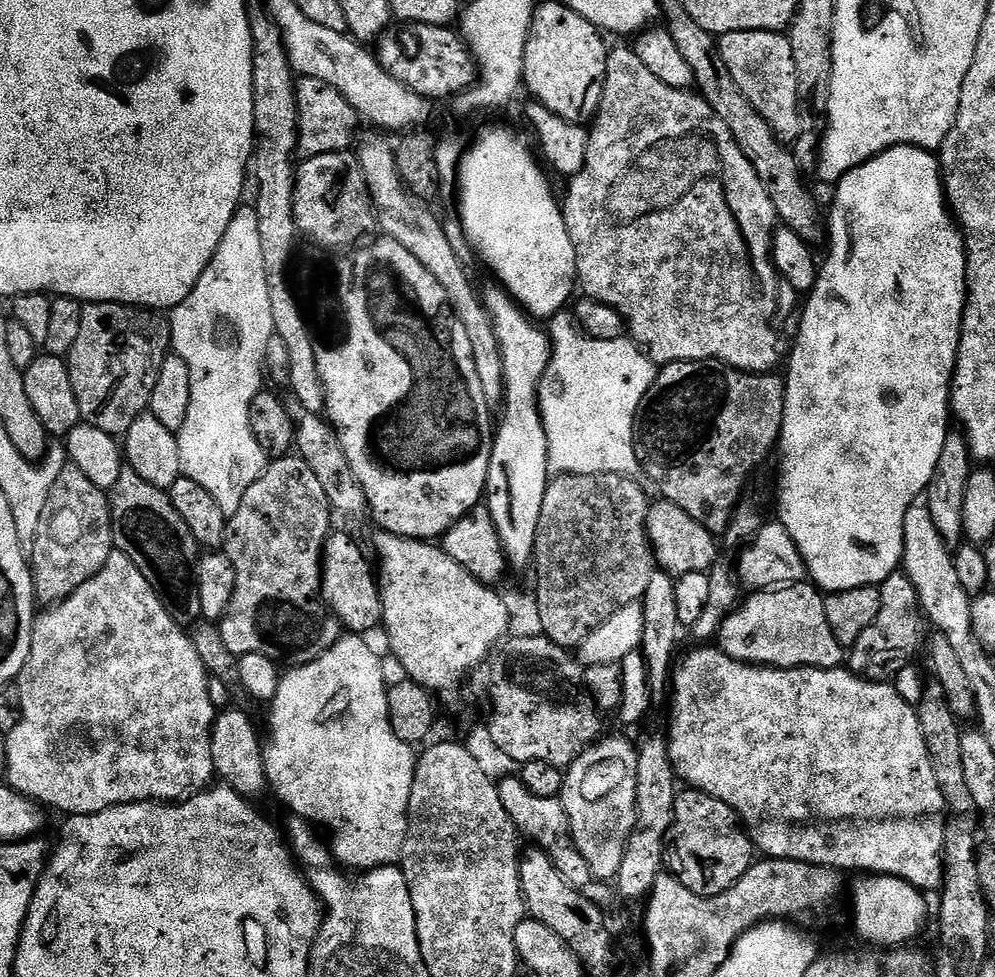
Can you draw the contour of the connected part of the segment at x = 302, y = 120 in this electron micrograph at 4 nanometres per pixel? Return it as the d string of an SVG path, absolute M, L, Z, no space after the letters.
M301 76L296 82L296 105L298 106L296 155L301 161L314 158L318 154L347 152L357 143L356 127L362 124L361 117L356 115L350 102L346 102L346 98L342 98L342 94L334 90L334 86L318 78Z

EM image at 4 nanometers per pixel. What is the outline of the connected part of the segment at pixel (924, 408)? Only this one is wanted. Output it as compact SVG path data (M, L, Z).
M899 144L896 148L887 148L882 154L870 158L862 166L850 170L834 186L832 209L826 212L826 241L828 240L828 257L822 260L816 274L816 284L807 293L804 313L800 316L800 329L796 332L796 345L792 348L792 358L788 362L788 376L784 385L784 421L780 431L778 456L780 452L780 477L776 480L776 512L778 523L794 538L798 554L802 554L804 566L811 583L825 593L831 594L842 590L854 590L862 586L878 586L890 574L901 567L904 559L904 535L902 526L906 522L906 510L910 510L927 493L930 478L934 478L934 466L938 466L938 457L942 454L942 445L946 443L950 431L950 393L952 390L952 372L956 368L956 351L960 345L960 327L964 321L964 302L968 295L968 254L964 247L964 238L957 221L954 219L944 195L944 182L940 171L940 161L927 148L912 148L909 144Z

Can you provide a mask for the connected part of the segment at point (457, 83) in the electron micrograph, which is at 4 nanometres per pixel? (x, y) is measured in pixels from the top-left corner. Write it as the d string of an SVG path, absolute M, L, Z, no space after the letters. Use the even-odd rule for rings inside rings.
M413 24L410 31L412 31L412 52L407 52L400 45L400 36L395 30L383 32L374 41L376 61L382 66L382 70L386 70L386 74L390 74L390 78L398 78L402 86L414 90L414 94L424 97L429 102L444 99L447 101L460 92L467 92L477 83L476 60L471 50L451 27Z

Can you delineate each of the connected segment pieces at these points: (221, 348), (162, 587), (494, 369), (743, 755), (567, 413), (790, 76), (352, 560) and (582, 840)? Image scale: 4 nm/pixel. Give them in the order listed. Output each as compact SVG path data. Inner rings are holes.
M239 211L234 214L234 218L230 218L230 226L226 226L226 234L222 238L214 258L206 266L202 278L198 278L194 290L190 290L188 297L177 308L171 309L168 320L171 351L178 358L182 358L182 362L186 362L190 366L190 411L186 413L186 422L182 422L182 430L176 437L180 455L180 471L186 478L198 482L198 486L202 486L208 491L214 497L214 502L218 502L218 506L222 506L224 515L227 517L232 516L238 510L238 506L242 506L242 497L246 494L246 490L250 490L250 486L254 486L256 479L263 474L264 469L270 463L269 457L265 456L262 446L258 446L258 442L250 430L250 406L254 402L256 393L265 387L264 372L260 369L260 363L268 356L268 343L274 340L276 327L274 326L274 314L270 314L270 290L266 287L266 269L262 266L262 238L256 229L255 215L248 214L245 220L244 215L243 211Z
M126 466L110 489L110 503L115 551L126 554L126 558L138 566L142 578L150 582L154 594L158 594L162 606L166 606L166 614L170 614L174 623L195 625L202 617L202 602L198 599L194 575L198 545L178 510L174 510L167 491L150 486L146 478L134 474L134 470Z
M372 134L359 141L358 159L360 169L366 180L368 194L372 199L372 206L376 210L376 223L379 231L387 239L398 242L398 246L406 246L434 278L438 278L442 290L446 290L448 305L454 310L454 314L462 322L466 329L466 335L470 338L470 346L474 350L474 370L478 370L478 379L482 381L482 392L486 397L489 407L496 408L503 403L504 397L504 371L502 370L500 344L493 332L492 319L484 308L481 293L476 292L470 277L464 273L460 265L460 256L452 245L450 237L444 233L440 220L434 213L428 212L429 205L416 199L408 193L408 187L402 182L396 165L396 153L393 145L383 140L380 134Z
M696 646L692 653L685 658L684 661L675 665L672 679L670 681L670 692L672 688L672 717L668 720L668 732L666 731L666 739L668 741L668 753L670 754L670 762L672 769L676 771L677 777L681 781L684 780L689 789L705 792L714 798L718 798L718 802L726 802L726 806L730 806L736 814L737 820L740 821L748 837L751 838L753 845L757 849L760 848L765 857L774 860L797 860L798 862L806 862L807 864L817 864L823 868L834 868L843 870L845 873L856 872L855 874L875 874L877 876L893 876L894 878L902 878L906 882L910 882L910 886L919 888L925 894L935 893L940 887L940 883L944 880L944 855L942 854L942 834L944 833L944 799L942 798L942 790L938 790L938 781L934 778L934 769L930 767L930 754L926 754L926 742L922 738L922 726L918 726L918 718L916 717L915 707L907 704L903 700L902 695L898 694L895 687L888 682L877 682L874 680L864 680L861 676L855 676L853 672L848 671L847 667L838 668L765 668L758 664L743 664L734 658L727 656L725 652L720 651L716 646Z
M565 310L551 317L546 331L552 341L552 356L544 376L540 379L538 403L540 417L548 439L548 466L556 474L622 474L636 480L638 486L647 489L650 481L642 474L634 446L634 422L636 411L658 371L657 365L647 354L637 348L631 339L602 342L585 336L574 323L571 311Z
M742 30L734 34L726 34L719 37L720 53L722 62L730 70L734 82L738 82L738 90L746 94L750 106L762 114L773 135L780 140L781 144L791 146L796 143L800 133L798 122L798 74L794 74L794 50L790 50L790 42L784 32L767 32L766 30Z
M333 531L324 542L324 553L320 561L320 598L349 633L361 634L381 627L384 611L380 588L373 565L372 568L368 565L363 550L352 541L355 539L347 531L339 531Z
M607 736L588 745L564 772L564 789L558 798L564 807L572 840L582 858L586 858L593 876L598 880L612 882L622 866L622 854L626 854L626 842L636 821L636 750L633 741L623 740L620 736Z

